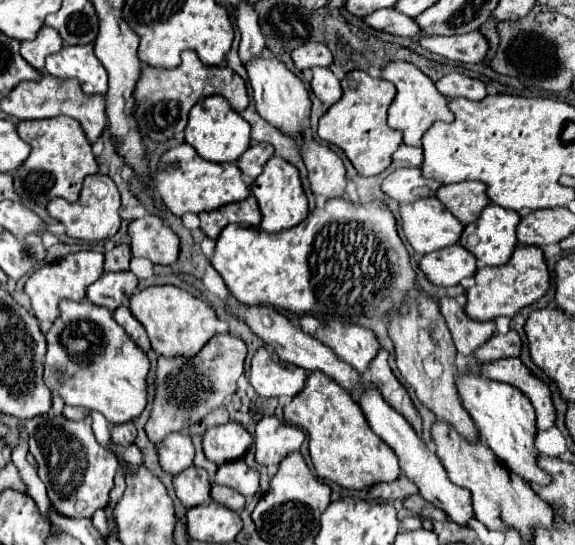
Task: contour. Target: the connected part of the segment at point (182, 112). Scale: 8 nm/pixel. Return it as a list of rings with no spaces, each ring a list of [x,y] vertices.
[[[185,51],[183,63],[175,69],[155,69],[155,67],[145,65],[141,69],[141,77],[133,91],[135,105],[137,105],[135,119],[137,119],[137,127],[139,127],[141,135],[155,143],[173,139],[175,135],[183,133],[183,129],[187,125],[189,109],[199,99],[209,97],[209,95],[223,95],[229,101],[229,105],[239,113],[249,103],[245,83],[235,71],[231,71],[229,67],[207,67],[199,61],[197,53],[193,53],[193,51]]]

